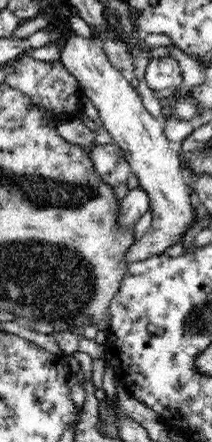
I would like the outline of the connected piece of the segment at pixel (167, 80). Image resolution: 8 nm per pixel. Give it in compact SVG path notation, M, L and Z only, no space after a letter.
M170 56L151 58L145 76L148 88L159 93L164 89L178 89L182 84L182 70Z

